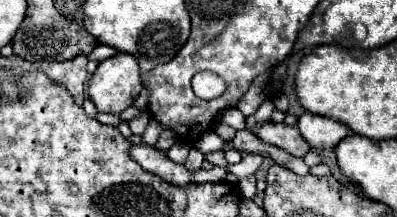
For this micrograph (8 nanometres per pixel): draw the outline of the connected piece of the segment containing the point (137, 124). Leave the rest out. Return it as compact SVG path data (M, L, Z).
M142 113L140 117L136 117L136 119L128 121L128 125L130 125L130 129L132 129L132 133L134 133L134 135L142 135L142 133L144 133L144 129L148 127L148 121L150 121L150 115L148 115L148 113Z

